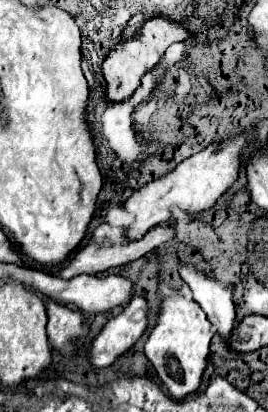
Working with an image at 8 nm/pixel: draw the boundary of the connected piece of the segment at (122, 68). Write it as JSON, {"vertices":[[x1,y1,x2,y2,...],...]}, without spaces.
{"vertices":[[155,17,155,19,149,19,131,41,119,43,107,55,107,59,101,65,103,77,107,81,107,97,109,97,109,101,123,101,123,99,131,97,135,93,135,89,139,87,141,77,147,71,151,71,163,59,165,49,171,43,177,43,177,41,187,39,187,35,189,35,189,31,183,25,179,25,179,23,171,21,171,19,165,19,165,17]]}

